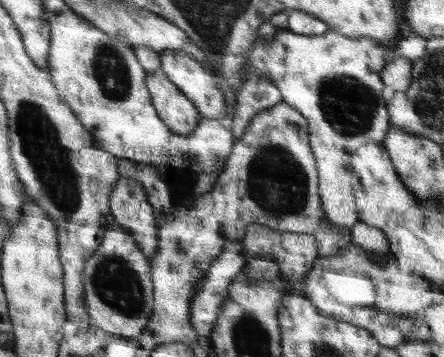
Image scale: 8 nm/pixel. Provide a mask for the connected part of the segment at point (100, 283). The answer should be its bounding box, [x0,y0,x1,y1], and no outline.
[83,222,154,338]

